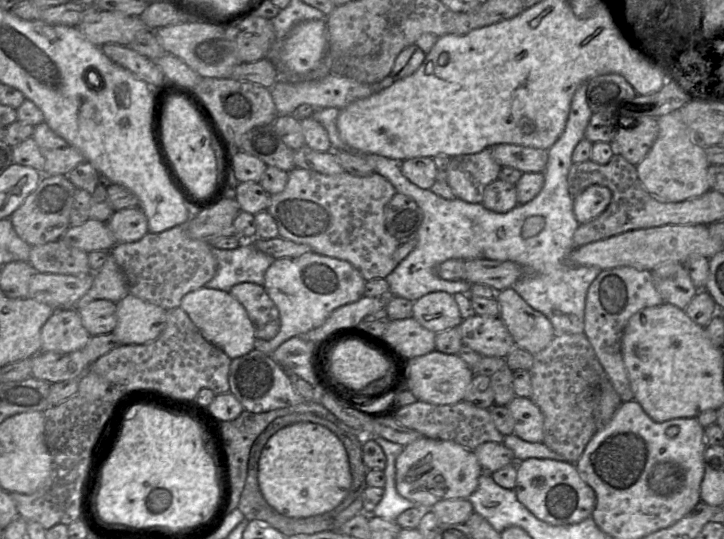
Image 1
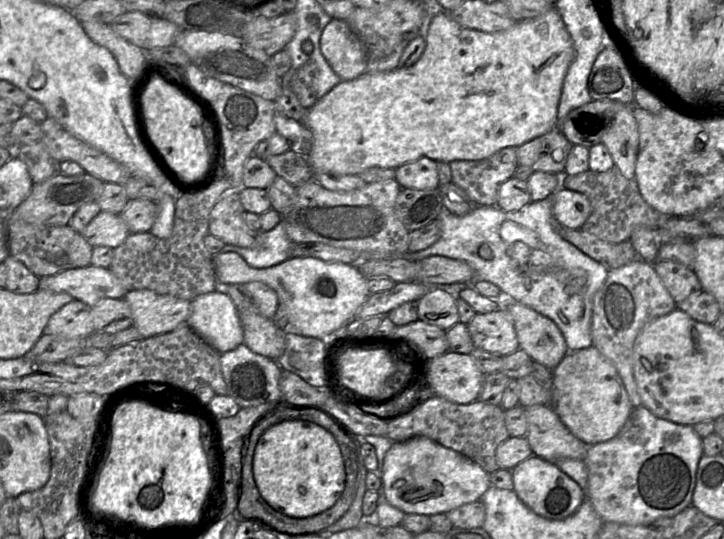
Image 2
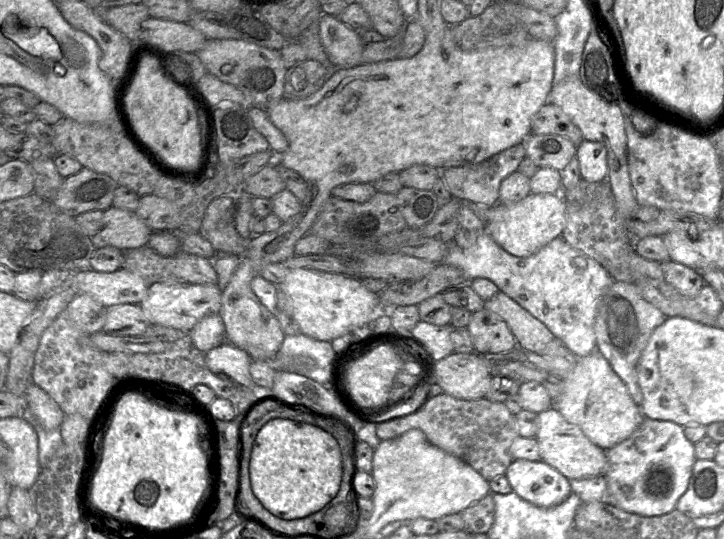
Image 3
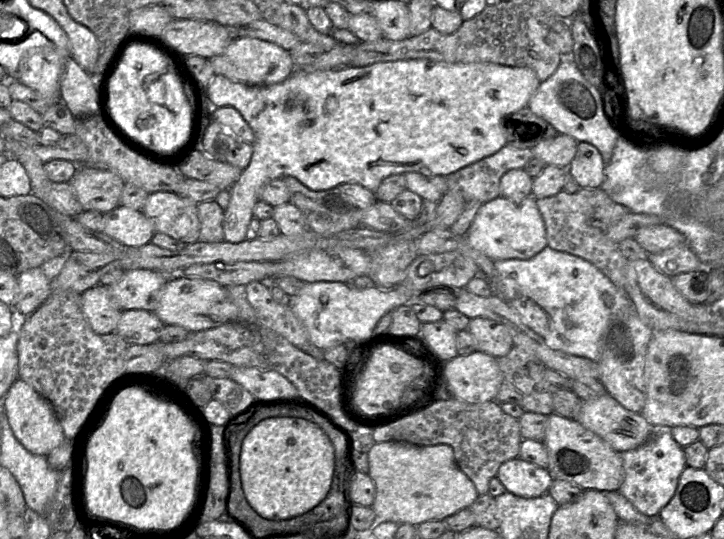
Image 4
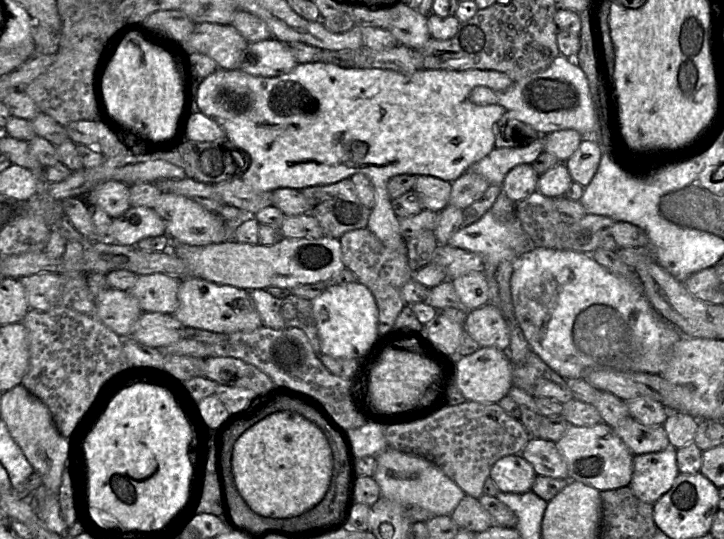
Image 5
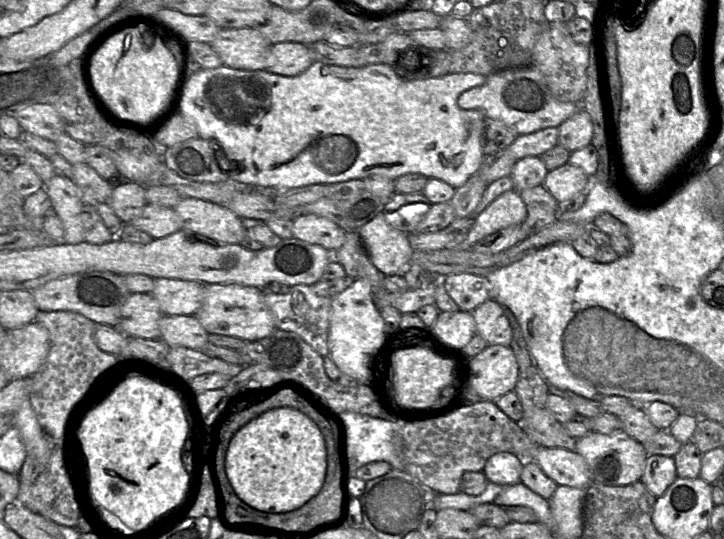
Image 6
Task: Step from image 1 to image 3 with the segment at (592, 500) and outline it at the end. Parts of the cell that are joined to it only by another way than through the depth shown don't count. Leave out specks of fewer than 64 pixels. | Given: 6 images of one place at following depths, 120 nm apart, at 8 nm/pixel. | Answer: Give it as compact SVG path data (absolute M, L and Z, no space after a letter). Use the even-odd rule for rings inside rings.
M542 459L513 460L505 472L512 491L523 500L541 508L552 508L572 493L569 479Z

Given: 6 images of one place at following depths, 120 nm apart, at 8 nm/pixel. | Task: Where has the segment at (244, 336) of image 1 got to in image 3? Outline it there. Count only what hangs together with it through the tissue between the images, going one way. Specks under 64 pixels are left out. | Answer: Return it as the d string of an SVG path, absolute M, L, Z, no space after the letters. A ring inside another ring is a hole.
M219 313L209 314L188 333L193 345L203 353L226 341L226 328Z

